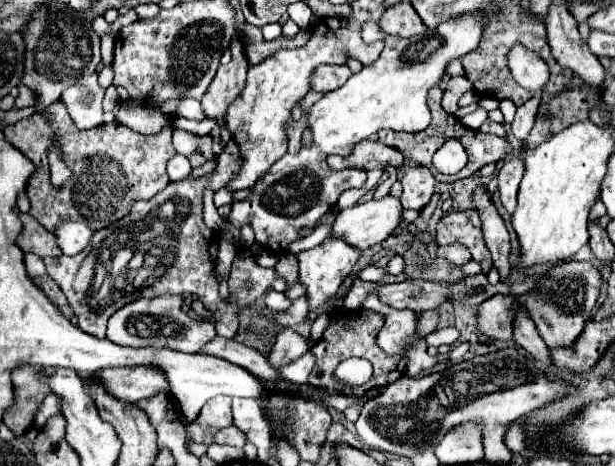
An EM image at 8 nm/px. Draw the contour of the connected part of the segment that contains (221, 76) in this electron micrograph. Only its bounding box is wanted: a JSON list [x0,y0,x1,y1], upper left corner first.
[200,34,248,148]

